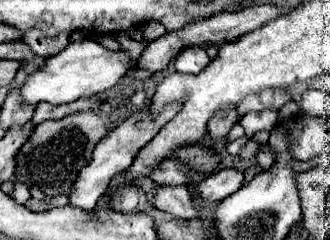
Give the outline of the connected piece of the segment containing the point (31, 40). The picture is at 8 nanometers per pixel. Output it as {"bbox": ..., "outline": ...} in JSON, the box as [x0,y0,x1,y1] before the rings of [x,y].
{"bbox":[21,28,69,56],"outline":[[[31,28],[31,30],[25,30],[21,32],[21,40],[37,54],[37,56],[53,56],[53,54],[59,54],[67,42],[69,42],[69,34],[67,32],[61,32],[57,34],[57,38],[47,38],[41,28]]]}

